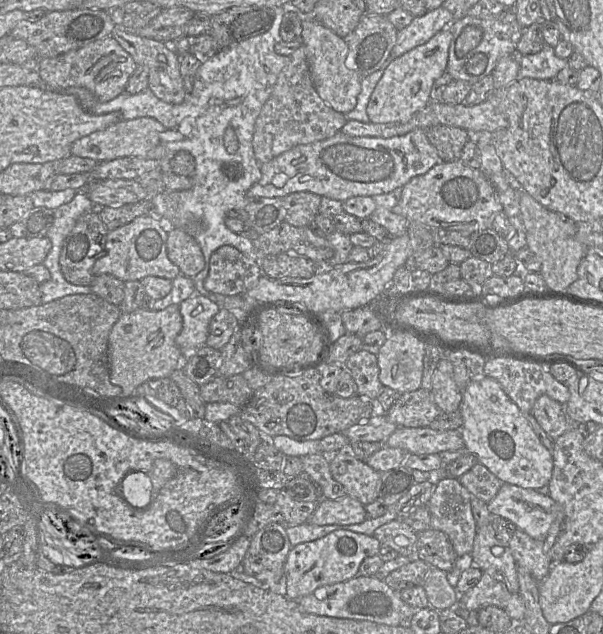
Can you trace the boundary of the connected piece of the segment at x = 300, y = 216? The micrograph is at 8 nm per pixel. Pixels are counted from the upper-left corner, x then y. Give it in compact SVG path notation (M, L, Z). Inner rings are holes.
M295 192L283 198L283 207L286 209L284 221L295 227L308 226L318 213L321 196L311 192Z

